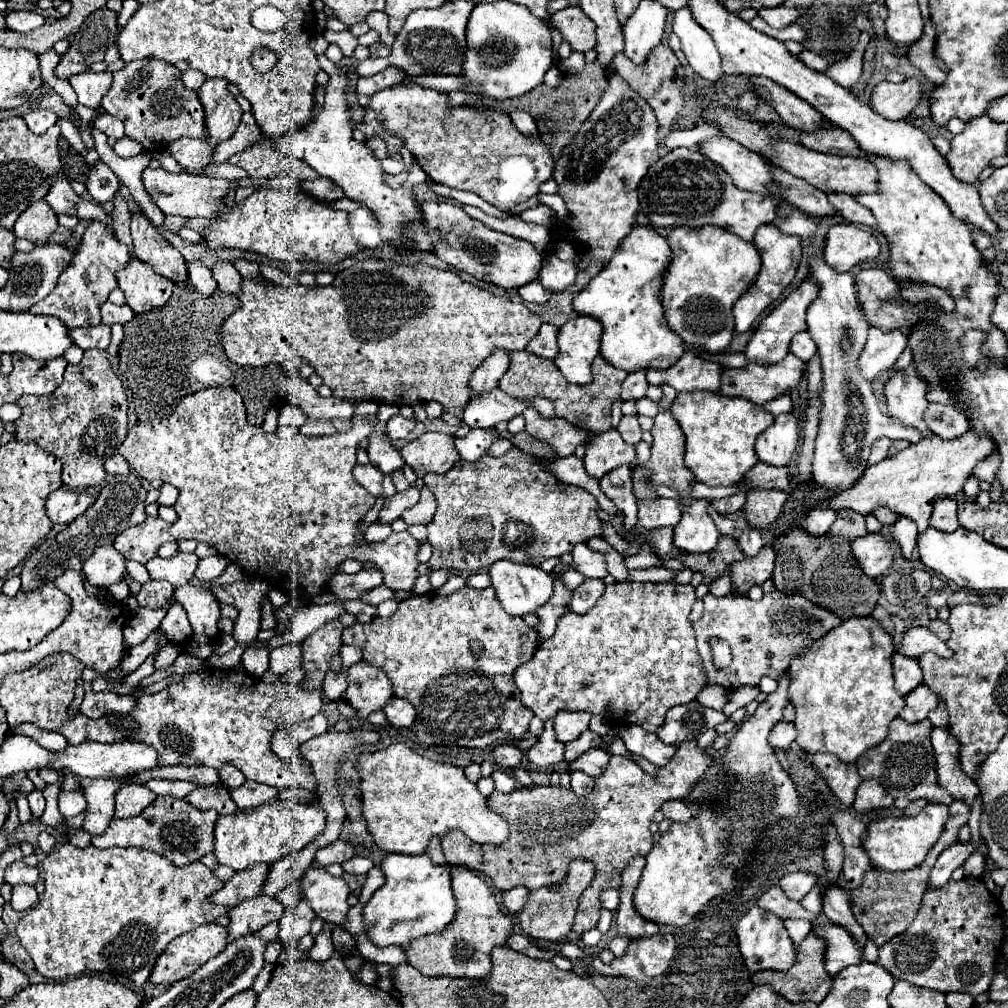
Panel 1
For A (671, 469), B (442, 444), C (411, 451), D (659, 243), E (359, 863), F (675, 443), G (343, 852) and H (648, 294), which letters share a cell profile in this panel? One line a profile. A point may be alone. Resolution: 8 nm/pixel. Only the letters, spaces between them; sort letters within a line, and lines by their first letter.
A F
B C
D H
E
G

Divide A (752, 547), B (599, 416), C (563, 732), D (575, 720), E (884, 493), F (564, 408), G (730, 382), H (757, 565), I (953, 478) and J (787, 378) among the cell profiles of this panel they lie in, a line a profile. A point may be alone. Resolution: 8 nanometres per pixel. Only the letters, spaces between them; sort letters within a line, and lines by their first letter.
A
B F
C D
E I
G J
H

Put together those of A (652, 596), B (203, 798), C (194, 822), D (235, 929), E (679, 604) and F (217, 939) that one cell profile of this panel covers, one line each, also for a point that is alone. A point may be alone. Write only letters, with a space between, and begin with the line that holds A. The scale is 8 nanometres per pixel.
A E
B
C
D
F

